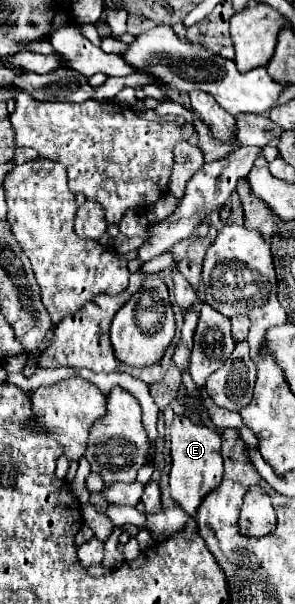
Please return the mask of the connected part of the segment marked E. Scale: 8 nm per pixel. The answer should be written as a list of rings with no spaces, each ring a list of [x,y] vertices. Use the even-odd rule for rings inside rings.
[[[175,415],[171,423],[171,497],[193,517],[201,497],[213,491],[221,483],[223,459],[221,459],[219,435],[203,423],[193,423],[187,415]]]

